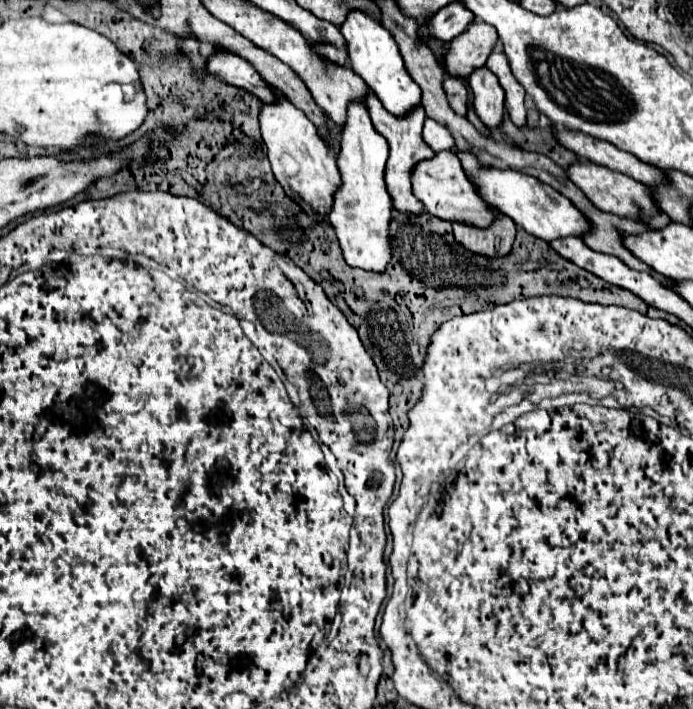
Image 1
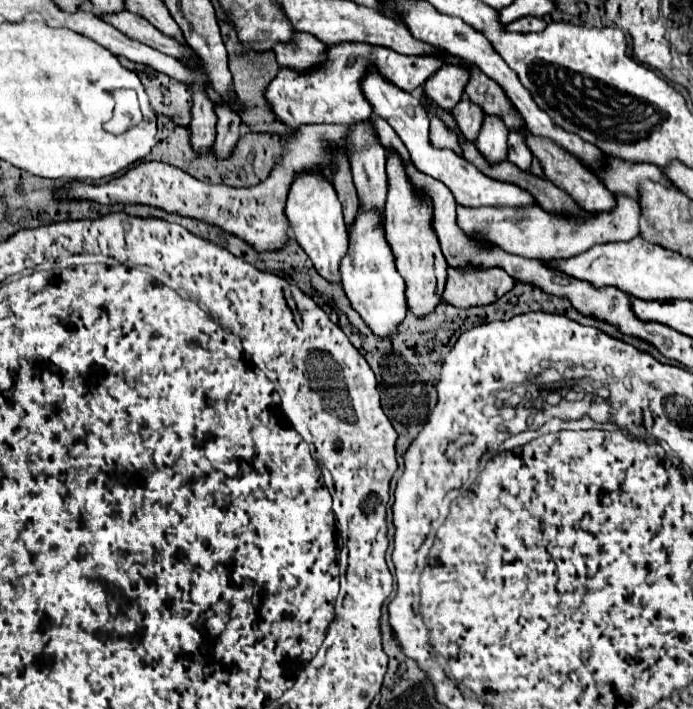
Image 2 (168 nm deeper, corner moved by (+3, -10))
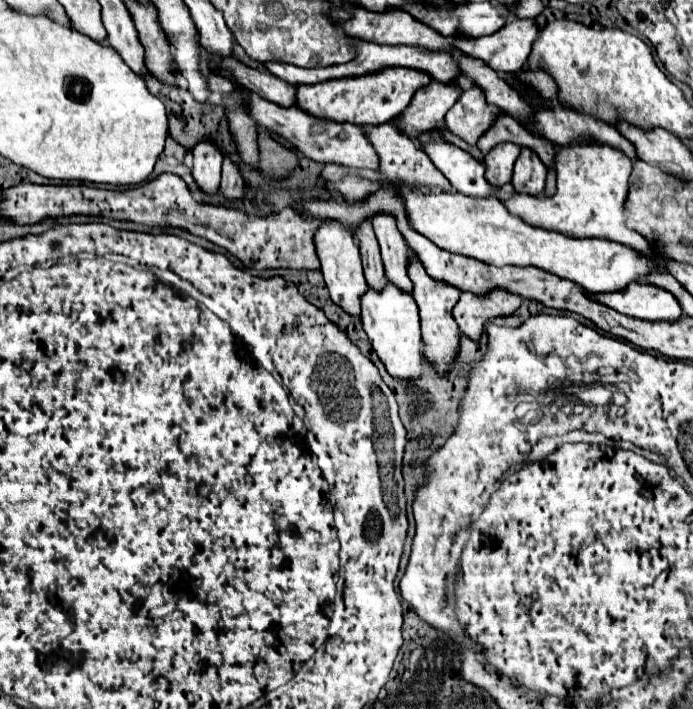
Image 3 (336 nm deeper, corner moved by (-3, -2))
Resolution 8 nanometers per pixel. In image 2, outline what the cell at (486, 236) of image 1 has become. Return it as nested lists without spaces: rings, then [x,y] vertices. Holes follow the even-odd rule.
[[[448,268],[448,284],[442,300],[456,308],[486,306],[508,294],[510,288],[514,288],[514,280],[502,268],[468,268],[466,272]]]

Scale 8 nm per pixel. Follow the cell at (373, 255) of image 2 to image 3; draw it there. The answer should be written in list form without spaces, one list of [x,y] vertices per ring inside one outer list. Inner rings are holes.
[[[390,280],[382,290],[374,290],[368,286],[368,290],[360,296],[360,318],[362,326],[372,342],[372,348],[376,350],[378,358],[384,362],[386,370],[402,380],[418,378],[420,376],[420,362],[422,362],[422,338],[420,338],[420,322],[418,322],[418,306],[410,292],[400,290]]]

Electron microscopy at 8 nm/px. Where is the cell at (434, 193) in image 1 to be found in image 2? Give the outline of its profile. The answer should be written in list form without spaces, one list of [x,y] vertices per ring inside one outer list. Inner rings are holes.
[[[614,194],[618,204],[610,212],[592,214],[586,220],[566,220],[566,216],[550,216],[544,208],[464,208],[458,206],[458,226],[472,234],[484,236],[498,248],[536,260],[570,258],[578,252],[586,252],[594,244],[606,242],[628,242],[640,234],[640,206],[634,198]]]

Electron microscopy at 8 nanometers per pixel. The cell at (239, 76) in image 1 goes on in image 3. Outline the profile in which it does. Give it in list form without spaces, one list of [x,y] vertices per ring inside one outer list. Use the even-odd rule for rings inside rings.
[[[392,66],[382,68],[378,72],[362,74],[362,76],[350,76],[350,78],[338,78],[338,80],[326,80],[320,84],[296,84],[296,106],[304,112],[308,112],[314,118],[332,120],[332,122],[352,122],[352,124],[382,124],[390,122],[412,100],[414,92],[426,84],[430,84],[432,78],[414,68],[404,66]]]

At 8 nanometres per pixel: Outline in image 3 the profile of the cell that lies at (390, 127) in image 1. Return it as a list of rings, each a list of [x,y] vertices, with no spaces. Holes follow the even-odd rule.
[[[414,252],[408,254],[408,276],[414,284],[412,296],[416,298],[416,304],[418,304],[418,310],[420,310],[424,354],[438,368],[438,372],[446,372],[450,368],[450,362],[456,356],[456,348],[458,348],[460,330],[458,330],[458,324],[452,318],[452,308],[454,308],[456,300],[460,298],[460,290],[456,286],[448,284],[448,282],[434,280],[432,276],[428,276],[426,268],[422,266],[422,262],[418,260],[418,256]]]

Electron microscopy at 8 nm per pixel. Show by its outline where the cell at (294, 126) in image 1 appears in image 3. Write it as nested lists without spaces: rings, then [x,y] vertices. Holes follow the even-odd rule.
[[[322,220],[322,224],[318,226],[314,234],[314,246],[320,258],[320,268],[322,268],[326,286],[330,290],[330,298],[334,300],[334,304],[342,306],[348,314],[360,316],[360,292],[364,292],[368,284],[362,274],[360,252],[358,252],[358,244],[354,242],[352,232],[344,228],[344,224],[340,224],[338,220]]]

